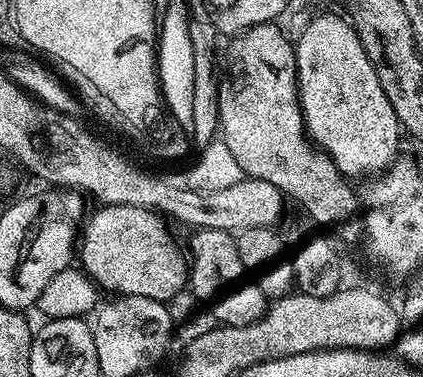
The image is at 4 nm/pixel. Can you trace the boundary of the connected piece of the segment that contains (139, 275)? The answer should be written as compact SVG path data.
M106 204L104 206L98 207L96 210L98 212L90 211L88 213L87 219L84 221L83 227L80 229L80 232L79 232L79 264L80 264L80 267L83 269L85 275L88 276L89 279L92 280L93 283L97 285L98 289L105 291L105 288L106 288L107 291L113 292L109 294L116 294L117 296L138 296L139 298L151 298L152 300L159 300L162 302L171 301L173 298L175 298L177 294L179 294L180 292L186 291L186 288L189 282L189 264L187 263L187 256L186 256L186 253L183 251L183 248L182 248L183 253L181 253L180 246L177 245L175 241L173 241L173 236L171 233L169 233L168 226L165 225L165 223L167 223L165 216L163 216L160 212L154 211L151 208L140 208L139 206L127 206L126 204Z

